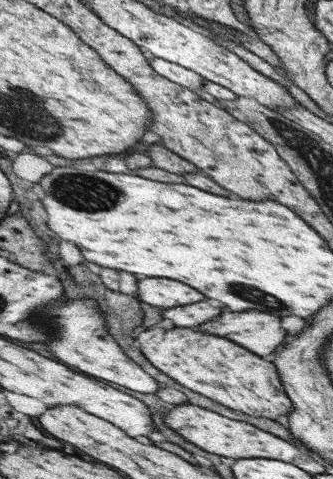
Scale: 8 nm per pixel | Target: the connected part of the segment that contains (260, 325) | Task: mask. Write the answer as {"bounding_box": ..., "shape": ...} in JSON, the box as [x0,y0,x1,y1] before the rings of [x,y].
{"bounding_box":[195,311,287,357],"shape":[[[259,311],[221,313],[215,321],[207,321],[195,329],[231,339],[261,357],[276,351],[275,348],[283,343],[287,335],[287,331],[281,329],[279,317]]]}

